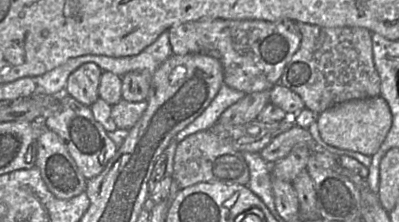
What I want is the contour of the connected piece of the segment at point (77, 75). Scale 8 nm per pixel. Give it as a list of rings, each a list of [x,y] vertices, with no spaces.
[[[95,63],[82,64],[69,75],[64,92],[90,107],[99,98],[98,87],[102,72]]]

